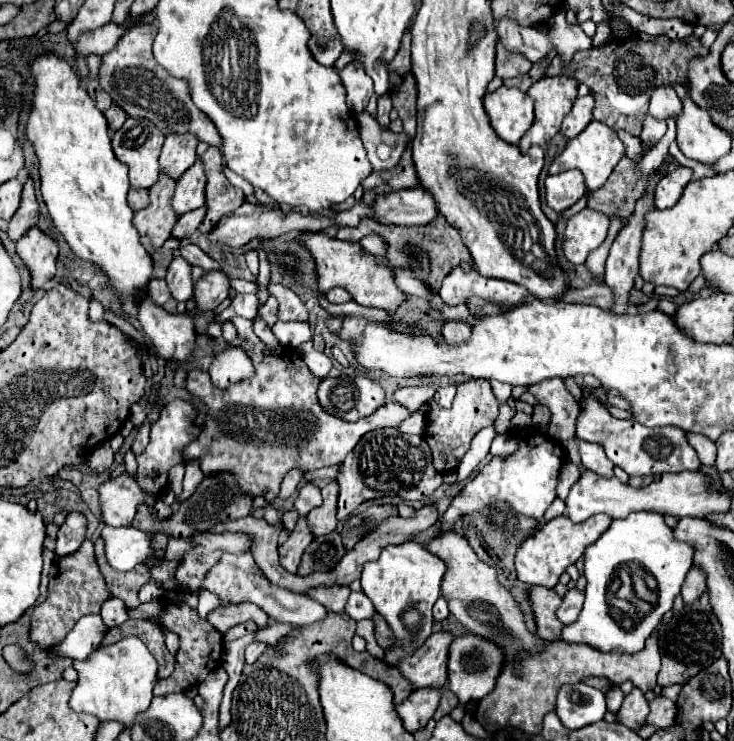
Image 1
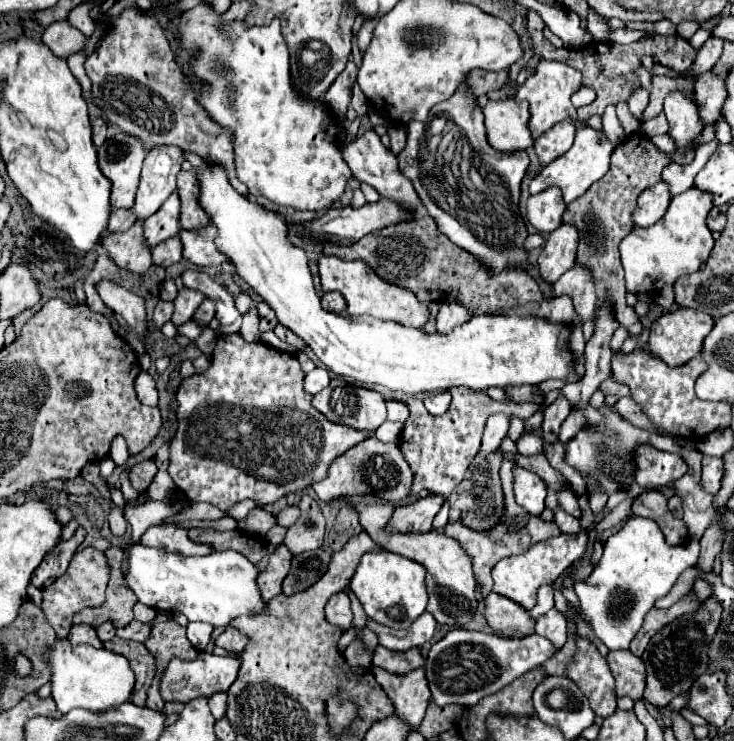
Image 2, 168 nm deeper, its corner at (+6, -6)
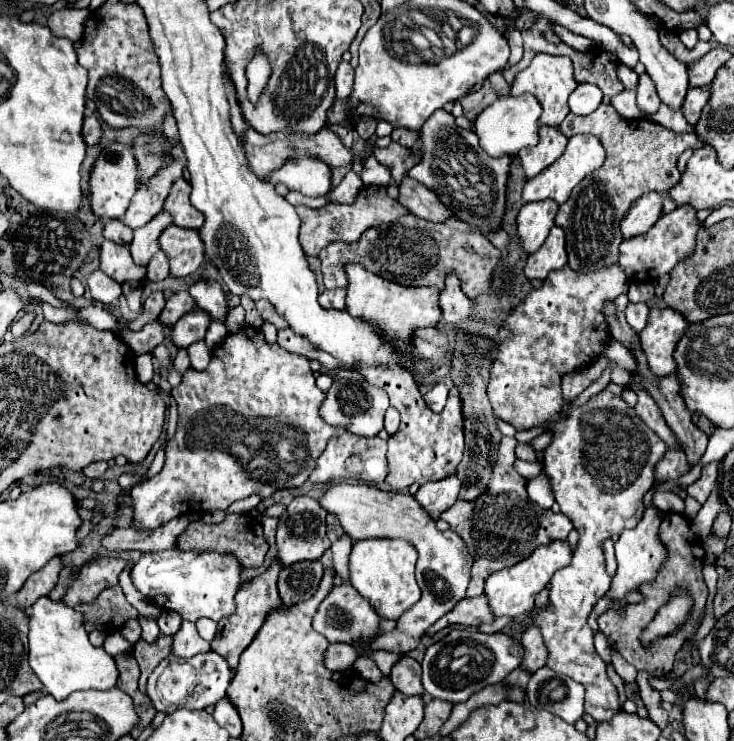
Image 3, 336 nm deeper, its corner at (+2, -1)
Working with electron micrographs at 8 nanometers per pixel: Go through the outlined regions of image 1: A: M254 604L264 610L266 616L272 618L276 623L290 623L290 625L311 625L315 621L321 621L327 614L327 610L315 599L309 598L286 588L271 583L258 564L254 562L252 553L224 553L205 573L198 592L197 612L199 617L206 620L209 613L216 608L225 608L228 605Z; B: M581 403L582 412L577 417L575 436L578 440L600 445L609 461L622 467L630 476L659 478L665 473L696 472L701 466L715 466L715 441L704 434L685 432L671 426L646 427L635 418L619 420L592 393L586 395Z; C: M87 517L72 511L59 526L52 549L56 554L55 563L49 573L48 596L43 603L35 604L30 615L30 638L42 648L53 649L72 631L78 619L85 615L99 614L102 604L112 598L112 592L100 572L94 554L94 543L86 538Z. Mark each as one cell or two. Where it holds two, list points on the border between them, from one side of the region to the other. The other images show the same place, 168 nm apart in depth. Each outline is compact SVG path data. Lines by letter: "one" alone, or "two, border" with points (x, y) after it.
A: two, border (200, 590), (204, 588), (212, 592), (217, 597), (220, 606)
B: two, border (685, 432), (684, 435), (687, 443), (696, 453), (701, 465)
C: two, border (86, 538), (73, 552), (56, 558)

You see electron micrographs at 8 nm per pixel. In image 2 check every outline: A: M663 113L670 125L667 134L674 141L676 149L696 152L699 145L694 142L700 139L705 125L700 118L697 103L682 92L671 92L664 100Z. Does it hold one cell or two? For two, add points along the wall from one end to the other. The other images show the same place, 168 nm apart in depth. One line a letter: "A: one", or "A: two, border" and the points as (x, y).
A: one

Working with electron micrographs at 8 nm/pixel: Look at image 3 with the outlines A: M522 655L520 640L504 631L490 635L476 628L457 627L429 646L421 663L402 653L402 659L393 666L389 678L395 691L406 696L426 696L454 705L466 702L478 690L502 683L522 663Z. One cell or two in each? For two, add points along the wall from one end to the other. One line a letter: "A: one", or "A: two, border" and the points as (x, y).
A: two, border (421, 663), (420, 681), (425, 695)

